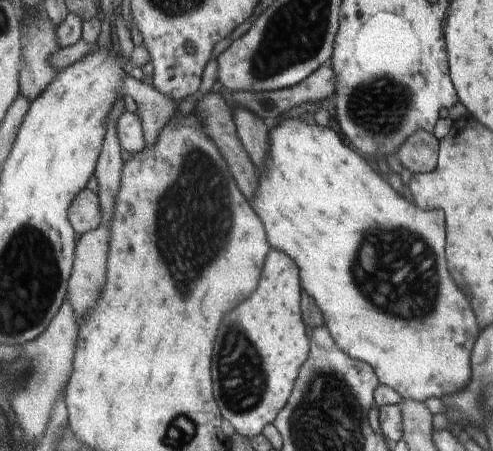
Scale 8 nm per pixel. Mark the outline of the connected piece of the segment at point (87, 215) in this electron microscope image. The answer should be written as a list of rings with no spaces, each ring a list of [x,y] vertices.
[[[90,188],[83,189],[70,208],[70,221],[75,231],[83,236],[102,225],[103,211],[100,195]]]

